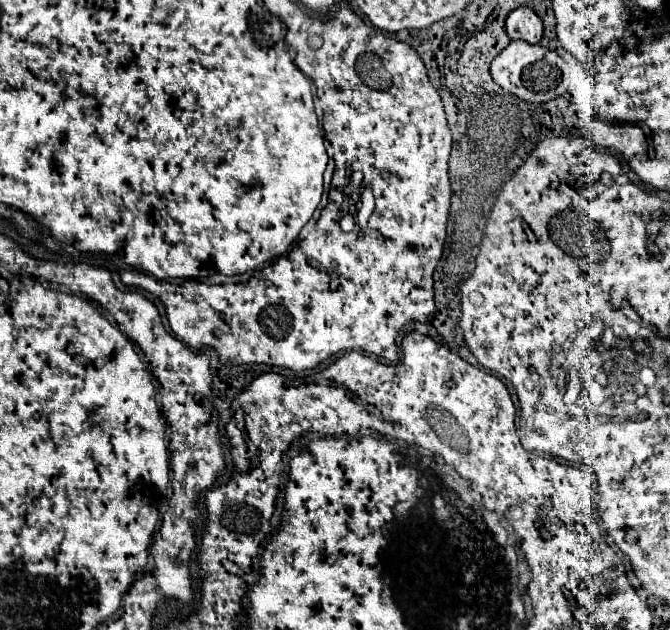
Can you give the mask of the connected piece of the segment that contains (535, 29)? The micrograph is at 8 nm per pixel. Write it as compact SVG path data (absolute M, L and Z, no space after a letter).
M517 8L507 16L505 32L511 40L537 44L543 36L543 22L531 8Z

